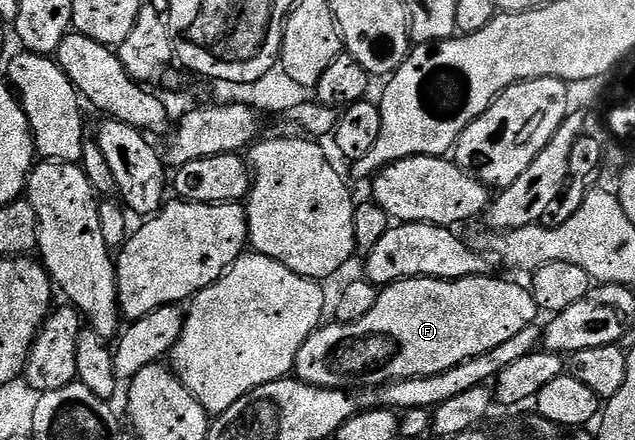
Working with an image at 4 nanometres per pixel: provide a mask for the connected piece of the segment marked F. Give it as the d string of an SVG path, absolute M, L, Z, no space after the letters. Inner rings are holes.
M477 276L458 280L403 278L400 282L385 286L377 293L374 308L370 308L362 320L333 321L332 326L321 325L308 337L296 357L295 377L327 390L356 392L361 388L381 386L403 378L434 376L474 356L482 356L490 352L490 348L498 348L498 344L518 336L522 328L537 321L538 307L531 289L527 285L519 286L516 282L496 277Z

